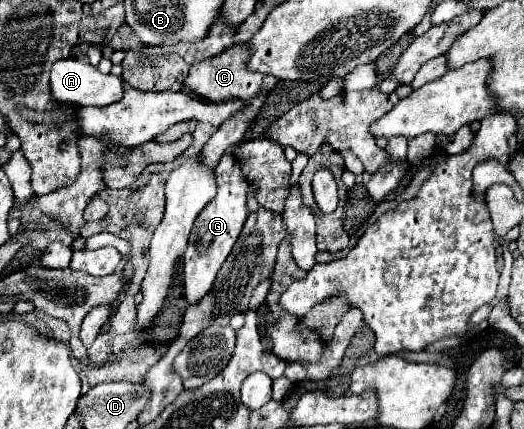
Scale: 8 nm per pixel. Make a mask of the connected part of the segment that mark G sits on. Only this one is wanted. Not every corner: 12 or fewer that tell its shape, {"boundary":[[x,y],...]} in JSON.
{"boundary":[[223,155],[217,195],[183,255],[187,303],[211,289],[247,221],[239,161]]}

